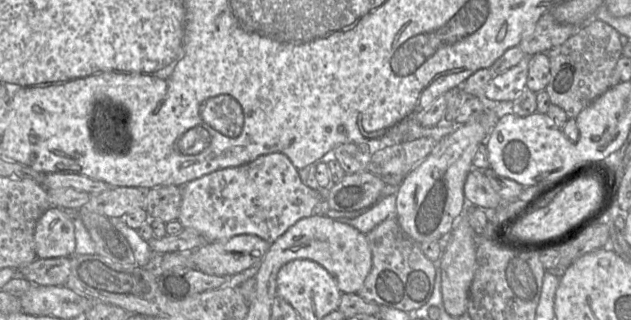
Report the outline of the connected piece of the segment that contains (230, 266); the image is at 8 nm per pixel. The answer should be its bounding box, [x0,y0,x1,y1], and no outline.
[192,235,270,277]

